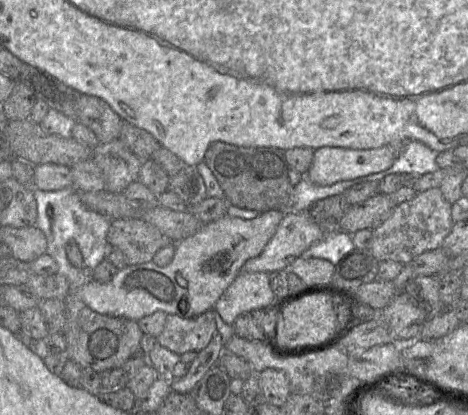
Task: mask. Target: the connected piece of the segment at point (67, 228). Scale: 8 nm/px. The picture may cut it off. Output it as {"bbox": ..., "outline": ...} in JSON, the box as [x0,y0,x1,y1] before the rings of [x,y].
{"bbox":[34,188,112,271],"outline":[[[74,188],[53,191],[35,189],[34,198],[37,205],[35,226],[46,237],[48,255],[56,261],[58,248],[65,248],[72,241],[82,254],[85,268],[92,271],[105,259],[107,232],[112,219],[87,208],[80,200],[79,191]]]}

